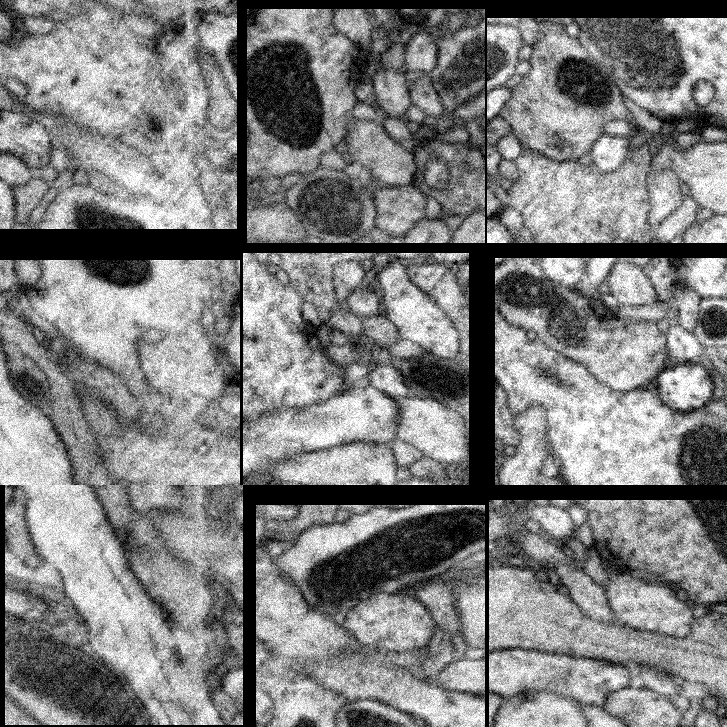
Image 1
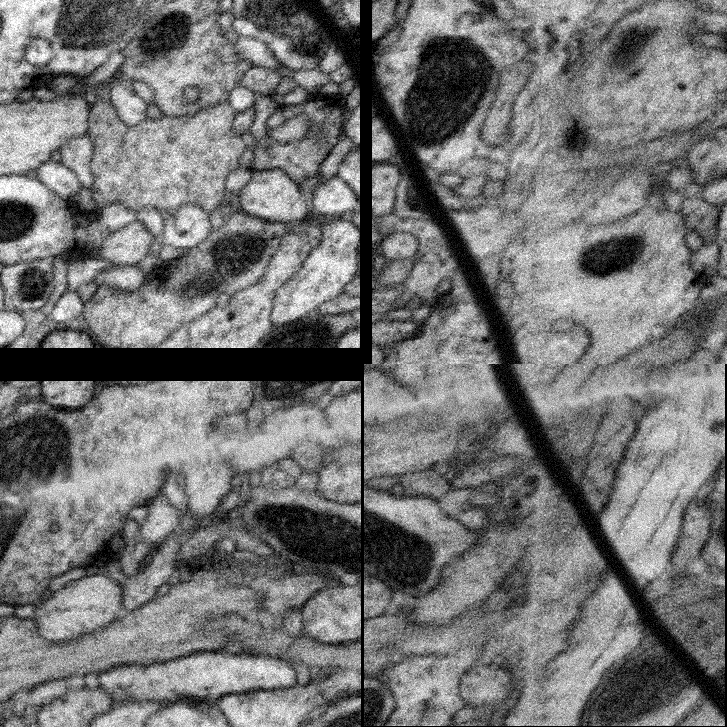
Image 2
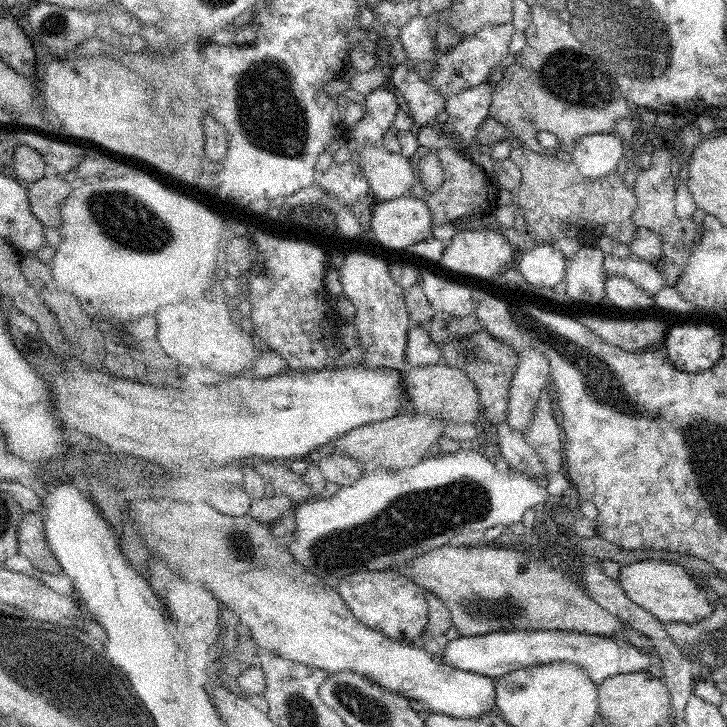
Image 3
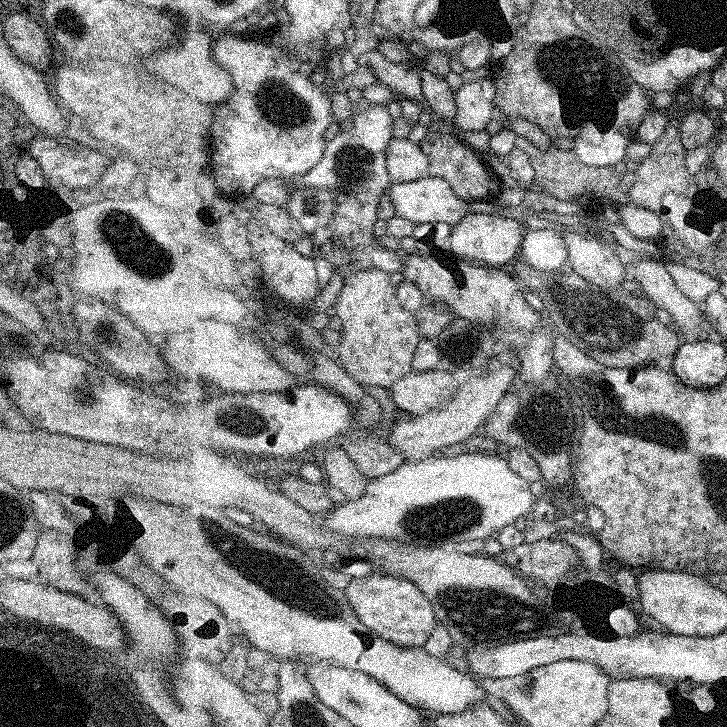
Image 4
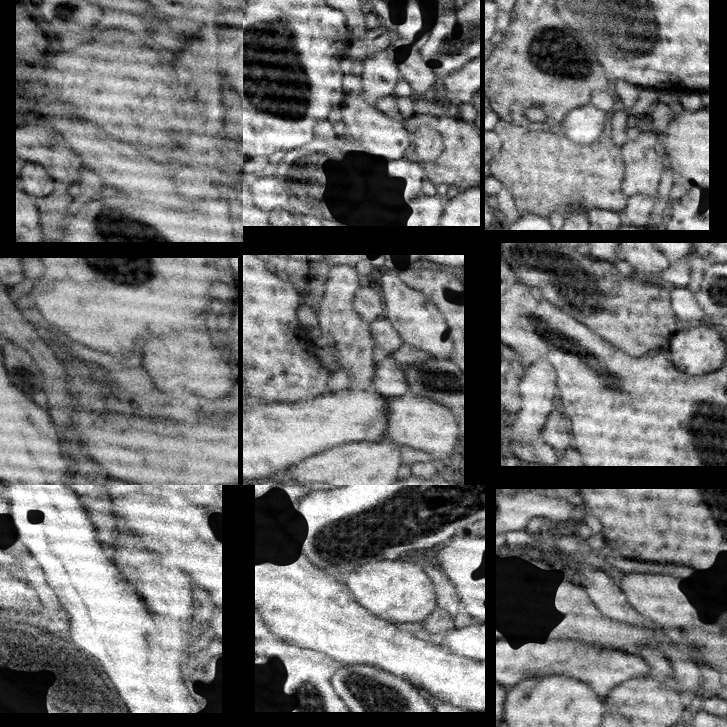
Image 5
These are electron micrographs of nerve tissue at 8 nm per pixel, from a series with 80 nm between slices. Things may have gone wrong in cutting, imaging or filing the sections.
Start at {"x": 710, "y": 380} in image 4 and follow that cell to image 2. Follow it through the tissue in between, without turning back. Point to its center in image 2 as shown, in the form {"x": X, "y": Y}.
{"x": 65, "y": 386}

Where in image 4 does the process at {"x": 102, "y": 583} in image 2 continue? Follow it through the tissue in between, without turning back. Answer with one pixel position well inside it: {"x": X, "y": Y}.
{"x": 688, "y": 605}

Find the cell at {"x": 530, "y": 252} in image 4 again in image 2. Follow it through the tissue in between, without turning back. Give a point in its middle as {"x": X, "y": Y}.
{"x": 188, "y": 226}

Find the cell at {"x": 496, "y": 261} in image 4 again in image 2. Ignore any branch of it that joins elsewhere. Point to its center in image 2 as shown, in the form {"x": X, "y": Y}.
{"x": 269, "y": 195}

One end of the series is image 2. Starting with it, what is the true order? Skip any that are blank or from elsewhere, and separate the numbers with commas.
2, 1, 5, 3, 4

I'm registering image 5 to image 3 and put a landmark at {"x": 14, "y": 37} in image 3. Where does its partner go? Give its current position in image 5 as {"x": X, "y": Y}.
{"x": 32, "y": 26}

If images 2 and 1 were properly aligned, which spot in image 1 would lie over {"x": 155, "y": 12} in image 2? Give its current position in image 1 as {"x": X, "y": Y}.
{"x": 593, "y": 56}

